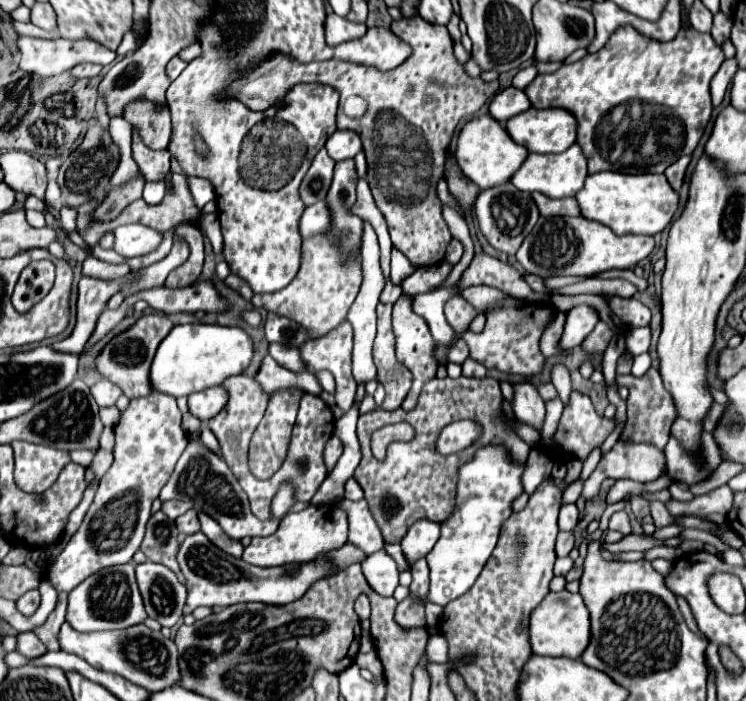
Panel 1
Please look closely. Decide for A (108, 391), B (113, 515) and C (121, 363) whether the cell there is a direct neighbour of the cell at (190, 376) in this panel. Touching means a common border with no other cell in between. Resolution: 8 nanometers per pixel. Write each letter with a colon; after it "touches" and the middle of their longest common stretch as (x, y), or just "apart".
A: apart
B: touches (164, 394)
C: touches (154, 355)

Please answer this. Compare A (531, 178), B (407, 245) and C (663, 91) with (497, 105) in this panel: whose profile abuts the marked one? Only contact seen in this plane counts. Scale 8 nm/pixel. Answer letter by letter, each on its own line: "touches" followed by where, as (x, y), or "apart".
A: apart
B: touches (490, 98)
C: touches (528, 97)

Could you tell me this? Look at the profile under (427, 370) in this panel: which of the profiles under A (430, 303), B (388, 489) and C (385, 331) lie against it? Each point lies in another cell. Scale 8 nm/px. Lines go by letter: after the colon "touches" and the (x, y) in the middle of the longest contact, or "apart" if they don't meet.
A: touches (423, 319)
B: touches (419, 396)
C: touches (397, 358)

